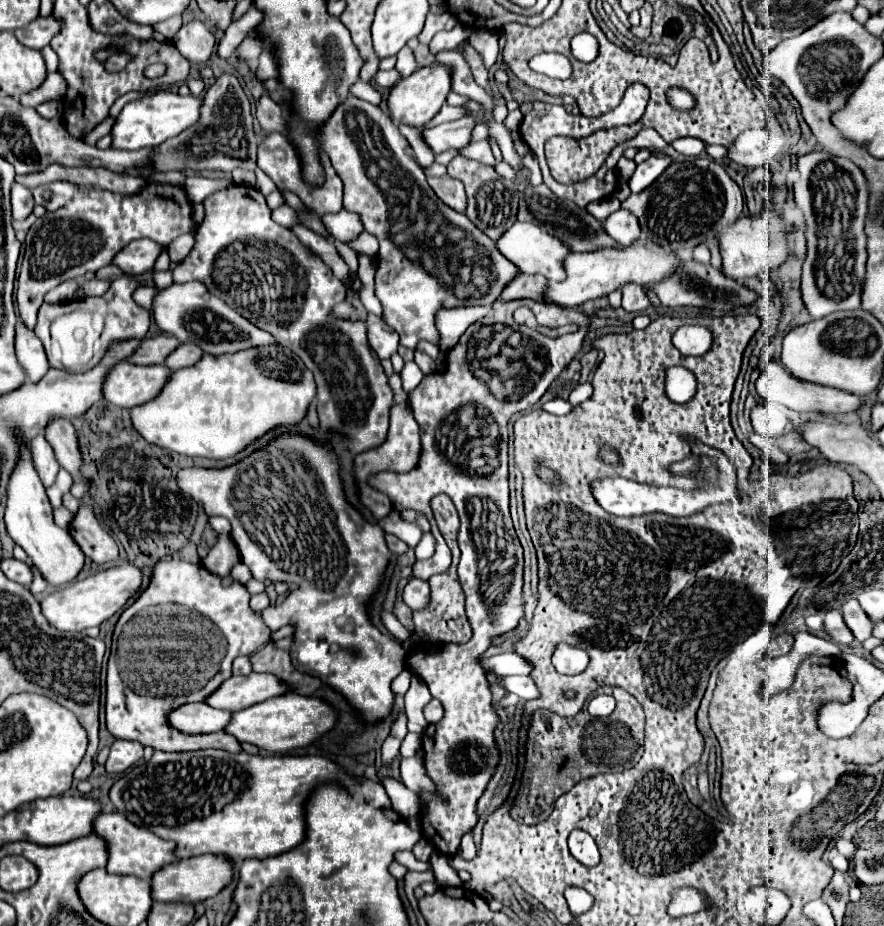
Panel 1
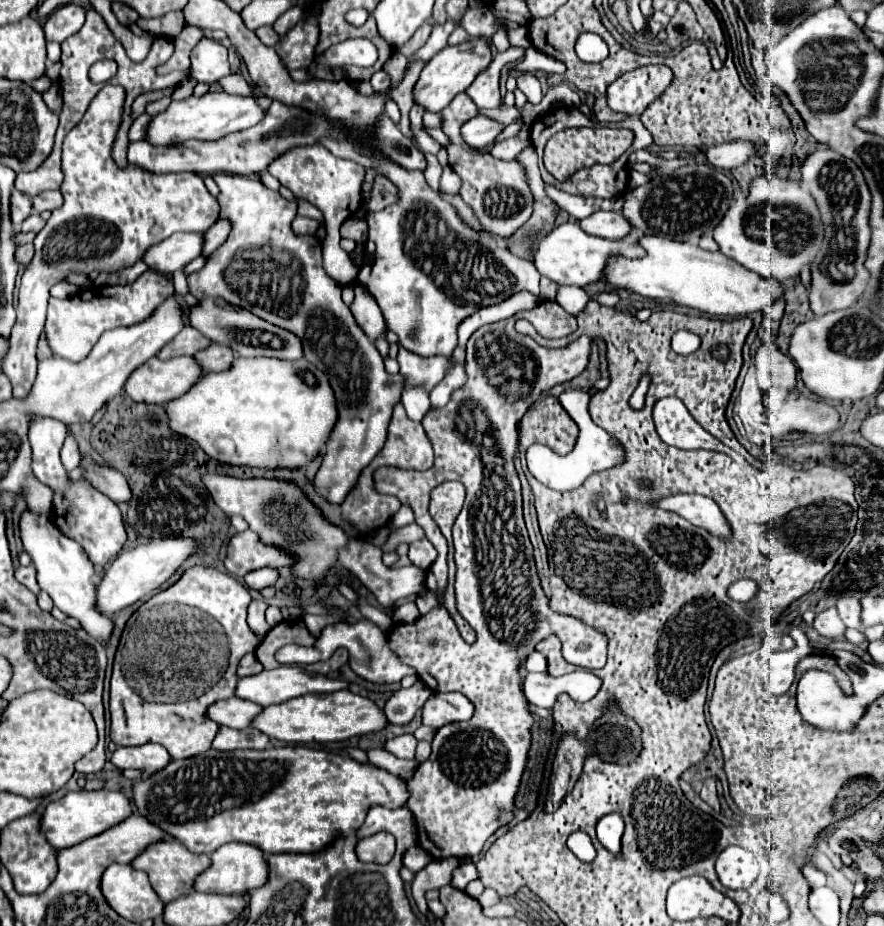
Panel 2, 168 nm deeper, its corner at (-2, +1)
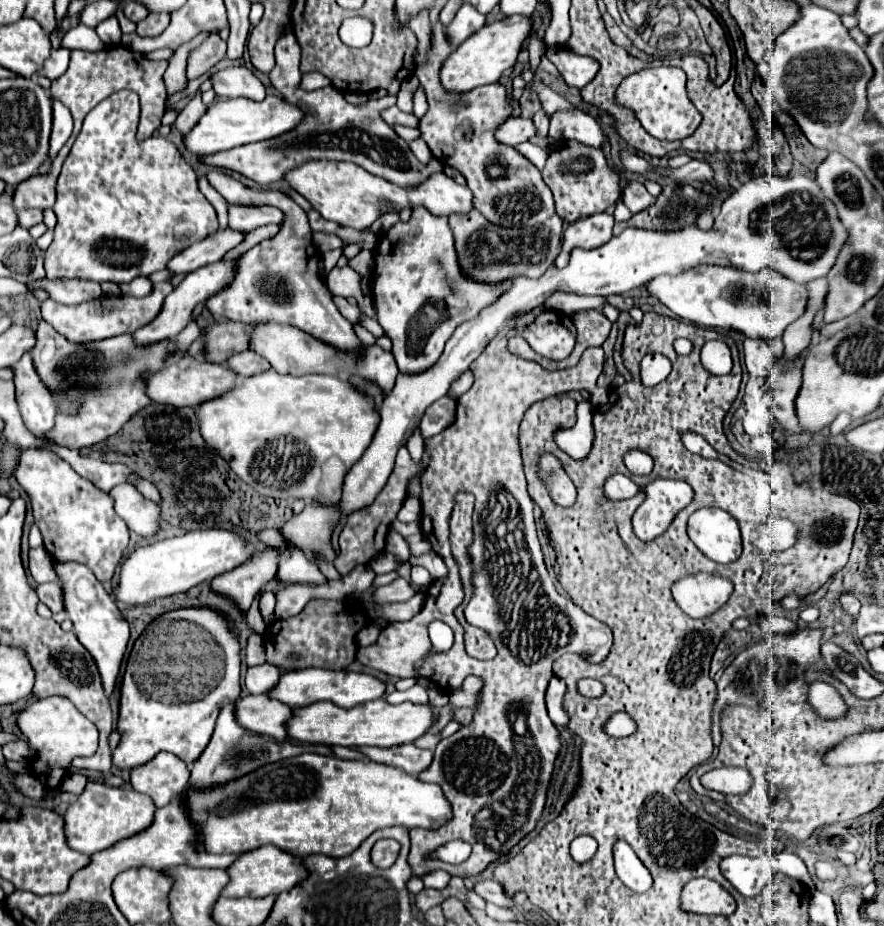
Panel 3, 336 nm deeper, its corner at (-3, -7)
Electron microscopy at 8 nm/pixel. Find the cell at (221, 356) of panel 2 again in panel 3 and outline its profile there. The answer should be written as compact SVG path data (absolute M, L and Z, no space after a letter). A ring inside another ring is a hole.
M243 351L243 355L233 355L227 361L227 365L239 375L239 379L251 377L251 375L257 375L257 373L263 373L263 371L271 369L267 359L263 359L255 351Z

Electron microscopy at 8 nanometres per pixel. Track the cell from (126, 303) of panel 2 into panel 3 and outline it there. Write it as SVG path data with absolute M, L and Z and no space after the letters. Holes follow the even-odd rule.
M157 283L153 287L153 291L147 295L147 297L127 297L127 295L121 295L121 297L99 297L99 299L93 299L93 301L87 301L87 303L79 303L79 305L59 305L51 299L43 301L41 305L41 311L43 311L43 319L47 323L51 323L55 327L55 331L59 331L61 335L67 335L67 339L75 339L75 343L89 343L89 341L95 341L95 339L107 339L111 335L123 335L123 333L133 333L137 329L141 329L143 325L151 323L161 307L163 307L163 301L165 297L173 291L173 285L171 283Z

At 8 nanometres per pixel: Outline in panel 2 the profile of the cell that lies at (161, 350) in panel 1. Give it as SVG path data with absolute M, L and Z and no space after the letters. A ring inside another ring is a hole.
M184 327L170 343L166 343L160 351L158 351L158 359L172 359L172 357L180 357L180 355L194 355L196 351L200 351L202 347L208 347L210 341L202 335L198 335L198 331L194 331L192 327Z

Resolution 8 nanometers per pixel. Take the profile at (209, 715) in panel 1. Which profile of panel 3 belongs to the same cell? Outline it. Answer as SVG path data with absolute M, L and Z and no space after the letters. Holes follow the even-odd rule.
M245 695L237 701L235 715L239 723L249 731L285 739L287 723L293 717L293 707L271 699L269 695Z

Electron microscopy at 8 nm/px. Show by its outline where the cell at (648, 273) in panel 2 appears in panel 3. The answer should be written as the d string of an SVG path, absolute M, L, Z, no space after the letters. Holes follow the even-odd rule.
M703 265L677 277L661 275L647 287L651 295L685 321L713 329L735 329L745 337L763 337L769 341L781 337L783 331L805 313L809 299L805 285L799 285L769 267L759 273L749 273L735 267Z

